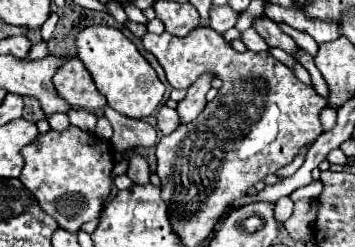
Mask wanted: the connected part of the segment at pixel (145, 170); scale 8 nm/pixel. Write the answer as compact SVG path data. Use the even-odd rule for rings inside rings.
M125 150L123 152L127 162L129 162L129 168L127 168L127 176L135 182L135 184L145 184L149 182L149 164L143 156L139 156L137 152L133 150Z

